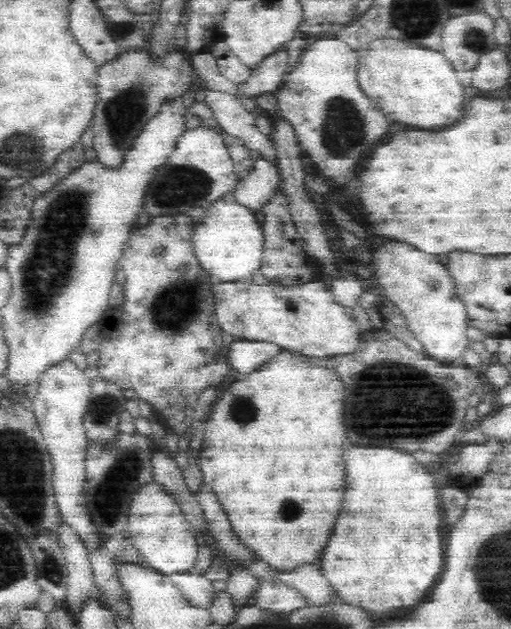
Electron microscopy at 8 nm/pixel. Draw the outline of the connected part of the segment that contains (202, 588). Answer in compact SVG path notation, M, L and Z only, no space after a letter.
M194 570L189 572L175 572L168 575L169 579L176 585L192 605L208 607L210 597L214 593L211 580Z

